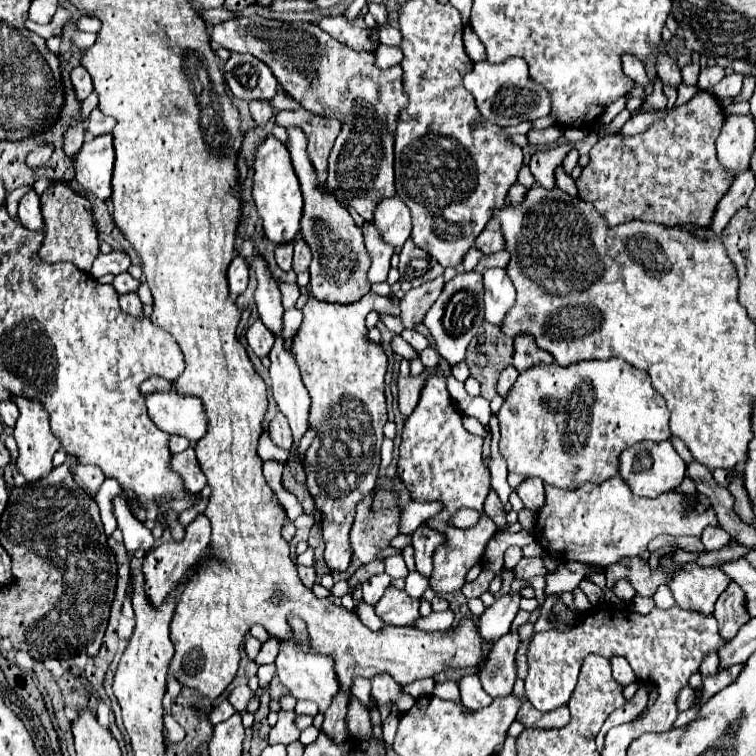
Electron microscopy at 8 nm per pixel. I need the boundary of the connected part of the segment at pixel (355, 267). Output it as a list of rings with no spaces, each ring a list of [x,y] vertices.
[[[288,129],[290,141],[288,151],[292,155],[292,165],[298,175],[302,195],[304,195],[304,215],[302,215],[302,235],[310,245],[314,257],[310,265],[310,295],[326,303],[354,303],[370,293],[370,281],[366,277],[370,267],[370,255],[364,247],[362,231],[356,227],[350,213],[328,193],[316,189],[318,177],[310,159],[306,157],[306,137],[302,129]]]

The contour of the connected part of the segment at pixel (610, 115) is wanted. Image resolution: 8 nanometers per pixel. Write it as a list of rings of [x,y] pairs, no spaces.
[[[623,96],[618,98],[612,104],[610,104],[604,111],[601,117],[601,123],[609,124],[623,109],[625,109],[625,105],[627,103],[627,99]]]

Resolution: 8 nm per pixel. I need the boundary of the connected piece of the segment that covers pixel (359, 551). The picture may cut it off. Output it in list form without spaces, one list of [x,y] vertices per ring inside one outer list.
[[[394,479],[394,485],[396,489],[400,491],[400,497],[396,497],[394,493],[388,493],[388,491],[382,491],[382,489],[374,489],[360,505],[358,505],[358,511],[356,511],[356,521],[352,525],[352,531],[350,531],[350,543],[352,543],[352,549],[354,549],[354,557],[362,563],[362,565],[368,565],[370,561],[376,559],[378,551],[390,547],[390,541],[392,537],[396,537],[400,531],[398,531],[398,525],[400,525],[400,513],[398,513],[398,503],[408,503],[412,501],[410,499],[410,493],[406,493],[406,487]]]

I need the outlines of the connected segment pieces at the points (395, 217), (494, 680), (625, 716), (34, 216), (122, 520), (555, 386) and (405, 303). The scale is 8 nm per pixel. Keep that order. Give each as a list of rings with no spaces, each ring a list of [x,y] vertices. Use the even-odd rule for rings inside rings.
[[[398,197],[382,199],[374,209],[374,221],[392,247],[400,247],[410,237],[410,209]]]
[[[510,631],[504,637],[500,637],[490,655],[488,661],[478,671],[482,679],[482,687],[490,697],[506,697],[512,693],[514,681],[516,681],[516,663],[514,653],[520,645],[518,631]]]
[[[640,685],[640,689],[638,689],[638,693],[634,695],[634,699],[626,701],[622,709],[616,709],[616,711],[606,719],[606,723],[602,725],[602,728],[595,739],[597,750],[599,752],[602,751],[608,729],[612,729],[612,727],[616,727],[616,725],[622,725],[622,723],[628,723],[628,721],[638,719],[638,717],[644,713],[644,709],[646,709],[646,707],[648,707],[648,693],[646,693],[646,687],[644,687],[644,685]]]
[[[34,191],[26,193],[20,199],[18,219],[26,229],[32,229],[32,231],[42,231],[44,229],[44,219],[42,219],[42,213],[40,213],[40,197]]]
[[[114,497],[112,499],[112,507],[114,507],[114,515],[118,521],[118,529],[124,535],[124,545],[128,549],[128,553],[134,553],[136,549],[144,549],[149,551],[154,545],[154,537],[150,533],[150,529],[146,529],[138,519],[132,517],[124,497]]]
[[[618,357],[606,361],[580,361],[570,367],[560,367],[558,363],[536,365],[534,369],[518,375],[510,397],[498,413],[500,453],[508,463],[508,471],[526,477],[540,477],[544,483],[560,489],[572,489],[618,475],[618,453],[622,453],[622,449],[644,439],[668,439],[668,419],[670,411],[662,395],[652,387],[650,377],[632,365],[626,365],[626,361]]]
[[[436,277],[432,281],[428,281],[426,285],[418,287],[418,289],[410,289],[402,301],[400,301],[400,319],[404,323],[406,329],[416,329],[416,325],[420,325],[424,321],[426,311],[432,307],[432,303],[438,299],[438,295],[444,289],[444,277]]]

